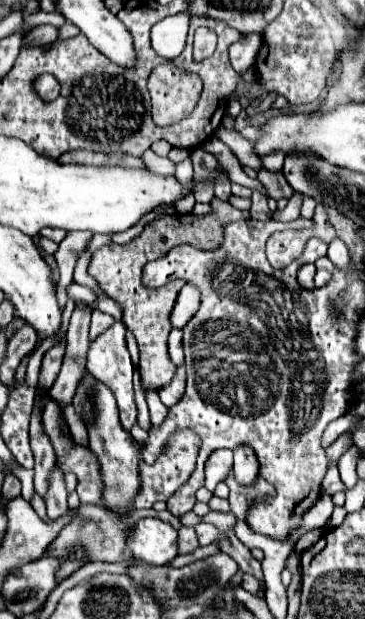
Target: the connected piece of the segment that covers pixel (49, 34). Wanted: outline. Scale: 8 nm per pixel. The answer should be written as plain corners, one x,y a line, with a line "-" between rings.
40,25
31,30
25,37
25,45
44,46
58,38
58,29
52,25

